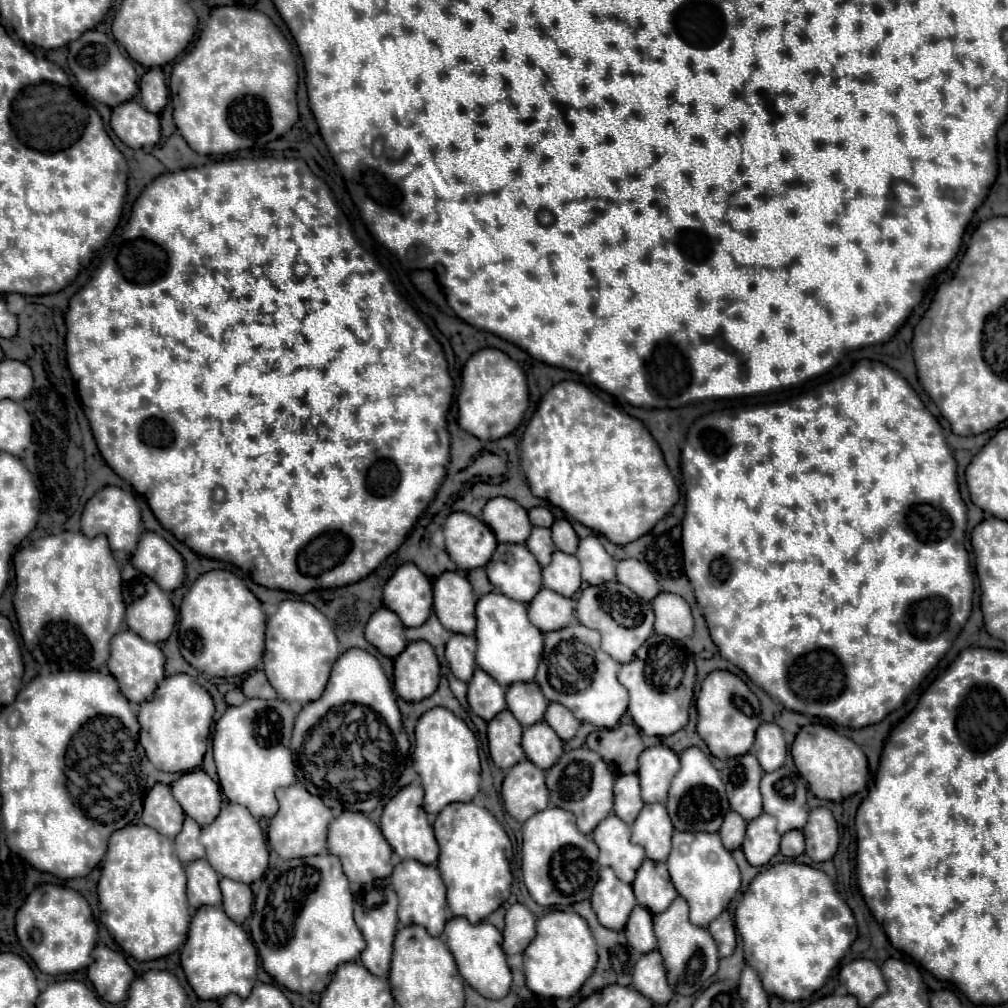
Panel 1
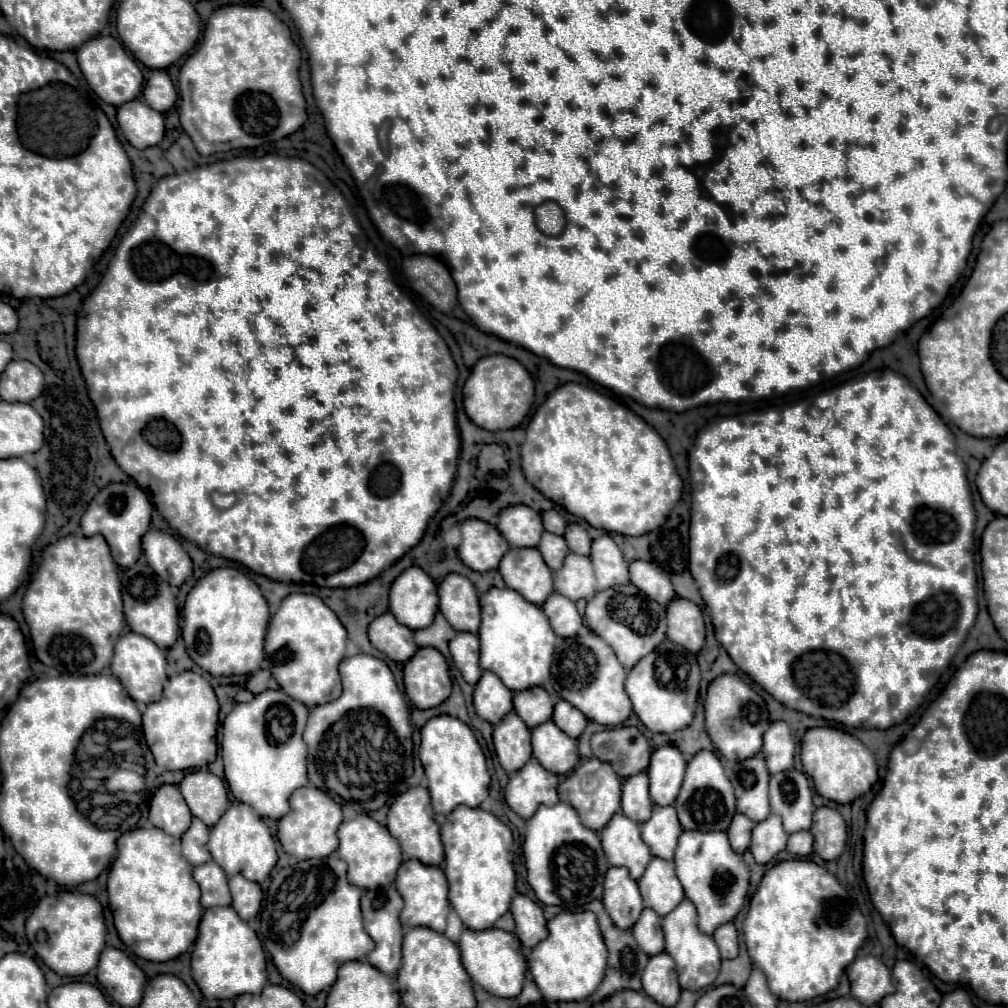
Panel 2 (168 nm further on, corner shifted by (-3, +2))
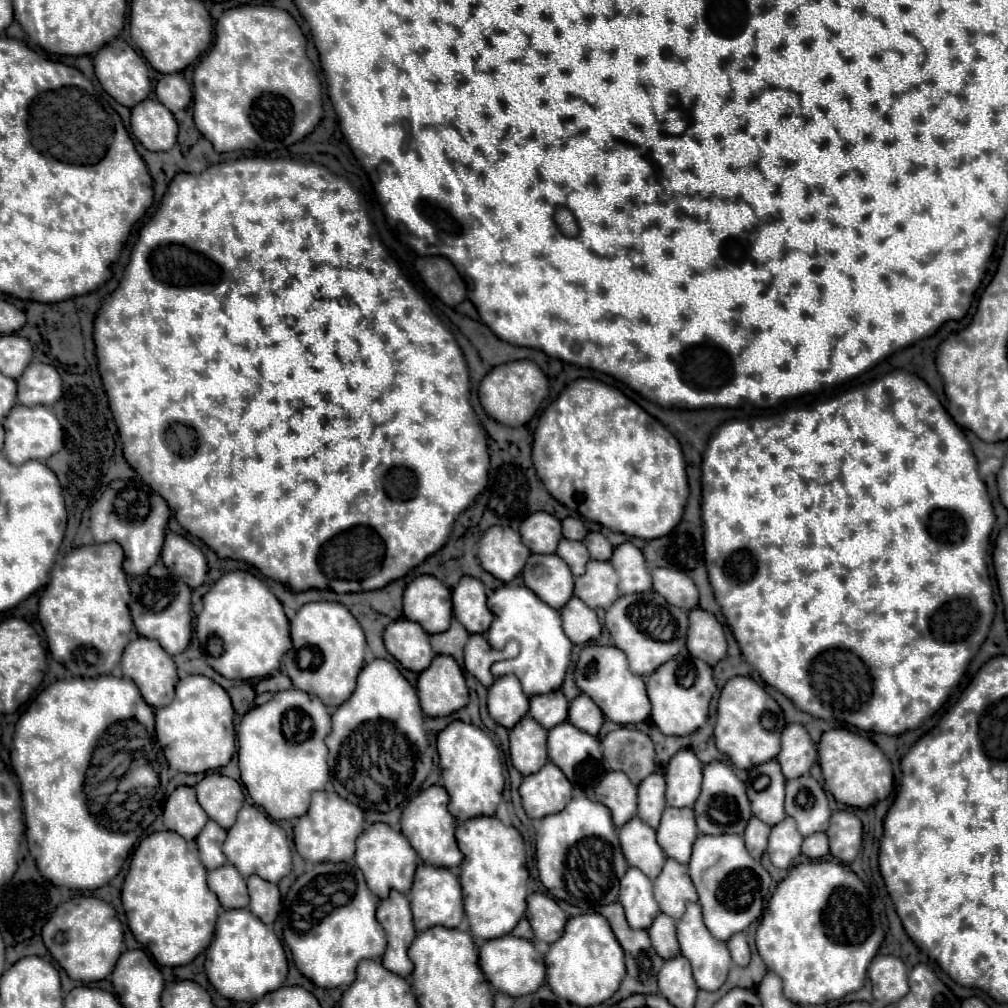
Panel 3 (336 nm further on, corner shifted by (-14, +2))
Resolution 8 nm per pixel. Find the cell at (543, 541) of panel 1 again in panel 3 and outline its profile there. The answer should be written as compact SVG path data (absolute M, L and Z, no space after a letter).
M567 539L559 541L557 555L563 561L567 561L567 565L569 565L569 569L571 569L571 573L575 577L585 573L585 565L589 561L589 551L587 551L587 547L581 541L567 541Z

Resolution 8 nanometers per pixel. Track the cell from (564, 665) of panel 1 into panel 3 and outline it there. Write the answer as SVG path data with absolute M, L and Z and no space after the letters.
M589 645L581 651L575 671L577 687L587 693L599 709L603 709L603 715L615 723L629 725L645 721L651 713L651 703L647 697L647 687L641 677L635 677L627 665L627 655L617 647L599 647Z

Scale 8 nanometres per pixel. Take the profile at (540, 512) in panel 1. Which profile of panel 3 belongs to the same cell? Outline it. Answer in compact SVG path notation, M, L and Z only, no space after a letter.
M573 517L563 519L563 537L565 539L583 541L585 535L587 535L587 529L585 529L585 525L583 525L581 519L573 519Z

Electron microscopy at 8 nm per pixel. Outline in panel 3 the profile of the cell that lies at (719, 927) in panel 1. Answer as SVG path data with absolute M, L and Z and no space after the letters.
M735 933L735 937L731 937L727 941L727 947L731 951L731 957L733 957L733 963L737 967L747 967L749 965L749 945L747 945L747 939L745 939L745 933Z

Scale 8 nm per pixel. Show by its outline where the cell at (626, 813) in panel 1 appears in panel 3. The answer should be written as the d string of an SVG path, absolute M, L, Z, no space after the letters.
M651 773L639 785L639 813L637 815L647 825L657 829L663 809L665 809L665 777L663 773Z

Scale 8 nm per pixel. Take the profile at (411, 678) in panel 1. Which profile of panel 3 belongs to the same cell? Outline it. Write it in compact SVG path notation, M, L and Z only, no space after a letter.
M437 655L429 669L419 675L417 695L427 717L447 717L469 703L463 671L447 655Z

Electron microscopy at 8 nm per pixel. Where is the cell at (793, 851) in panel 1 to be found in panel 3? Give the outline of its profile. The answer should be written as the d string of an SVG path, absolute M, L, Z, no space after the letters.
M813 833L803 841L803 853L811 859L819 859L829 853L829 839L825 833Z

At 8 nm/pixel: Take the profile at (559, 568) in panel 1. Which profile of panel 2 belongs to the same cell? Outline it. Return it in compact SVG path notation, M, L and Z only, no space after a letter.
M568 553L564 565L552 573L554 591L570 601L590 599L596 593L596 579L590 557Z

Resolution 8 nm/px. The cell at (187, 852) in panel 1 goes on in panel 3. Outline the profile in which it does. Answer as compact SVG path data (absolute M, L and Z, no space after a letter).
M207 821L207 825L203 827L203 833L195 839L201 853L199 855L201 863L207 869L217 869L225 863L225 855L221 851L225 837L227 837L227 831L223 827L219 827L215 821Z

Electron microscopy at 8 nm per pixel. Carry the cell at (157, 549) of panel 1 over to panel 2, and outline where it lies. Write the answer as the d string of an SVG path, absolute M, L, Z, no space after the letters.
M150 529L142 537L142 551L152 571L174 587L180 587L192 573L192 561L188 553L170 533Z

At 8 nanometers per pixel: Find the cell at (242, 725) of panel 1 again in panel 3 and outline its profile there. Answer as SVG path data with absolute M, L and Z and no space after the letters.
M287 689L261 707L251 709L237 731L241 779L255 801L271 819L295 819L307 813L311 793L325 789L329 765L325 737L331 733L329 709L313 695Z

